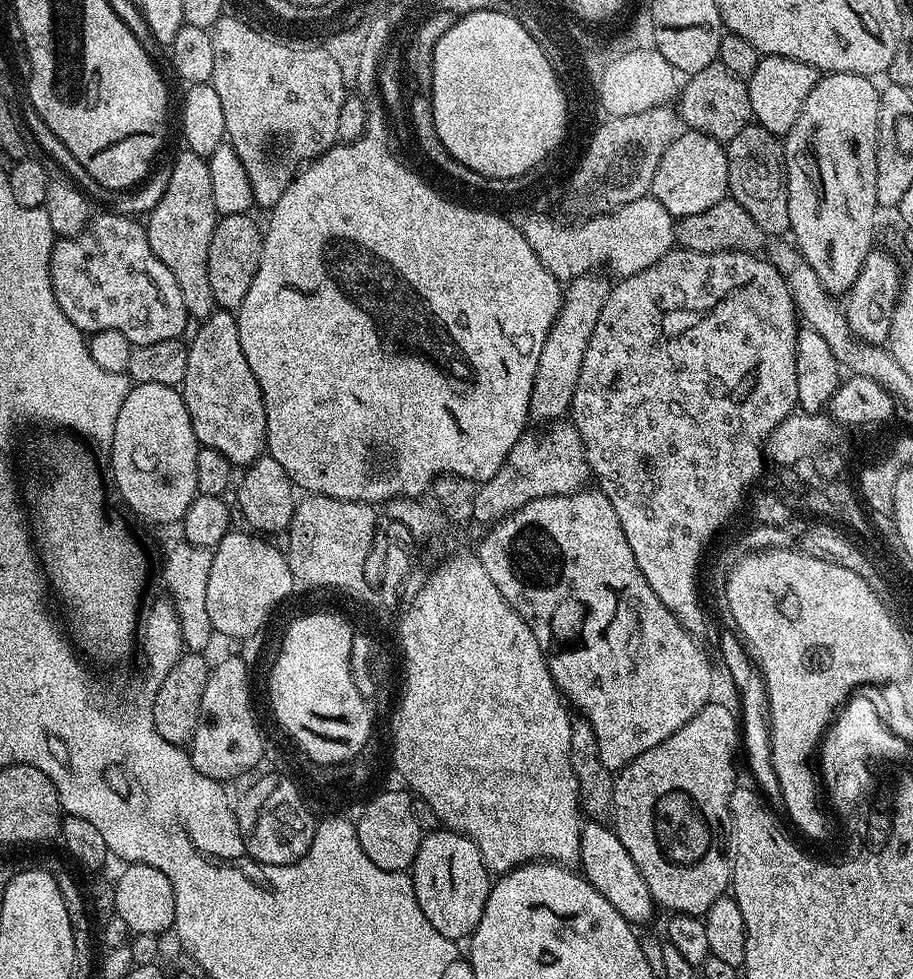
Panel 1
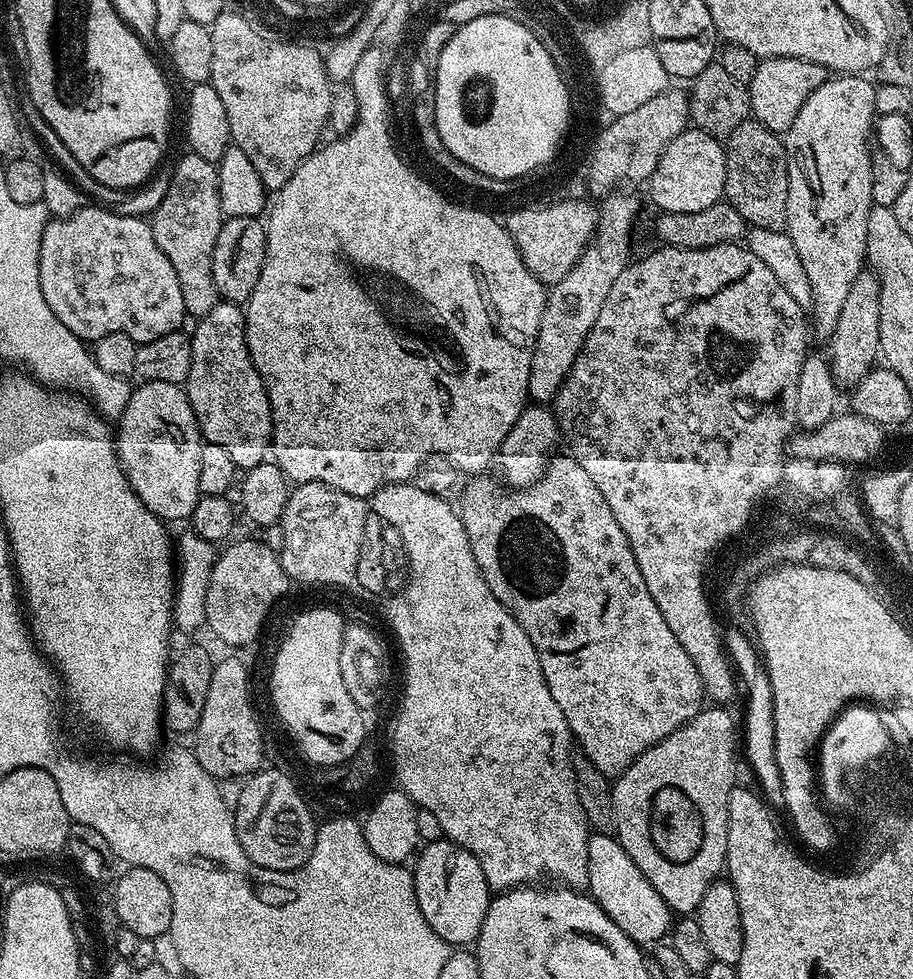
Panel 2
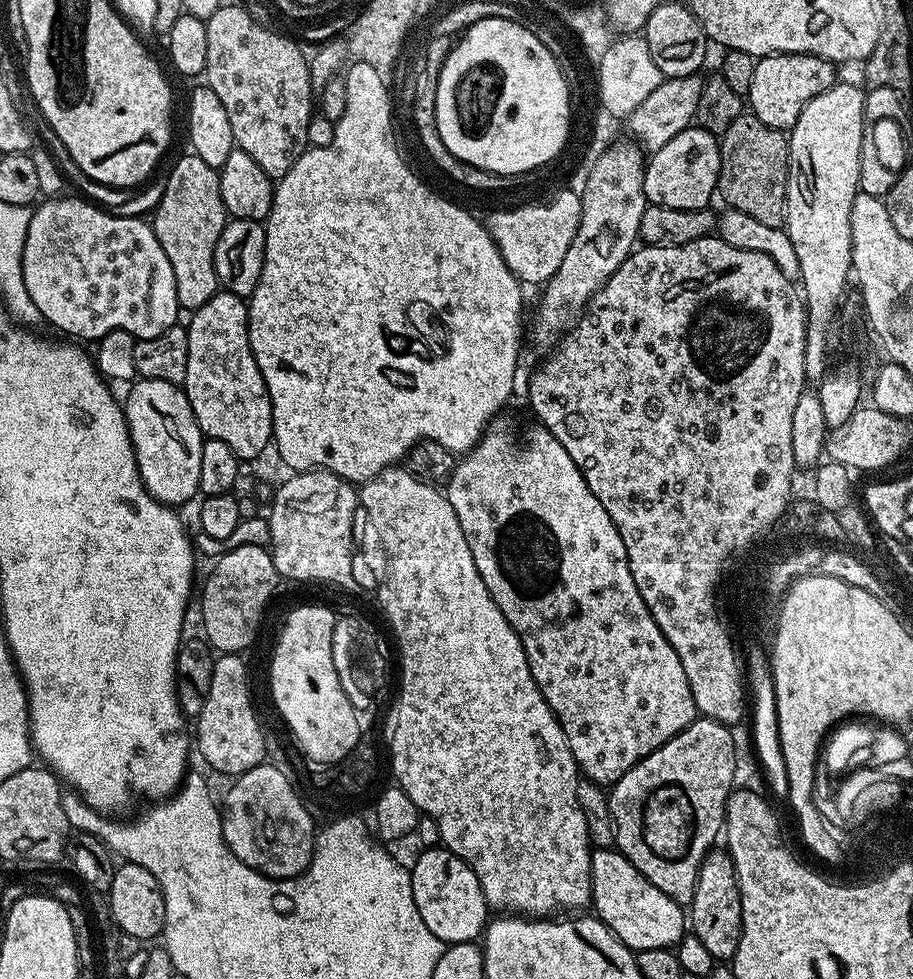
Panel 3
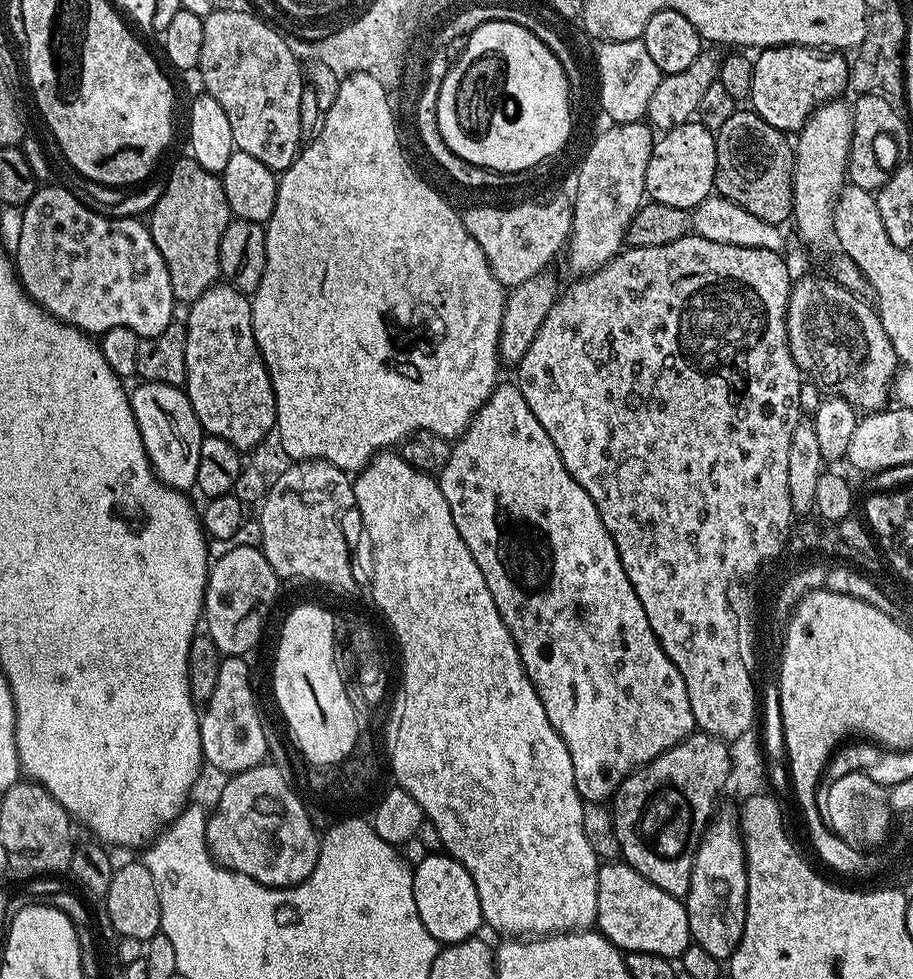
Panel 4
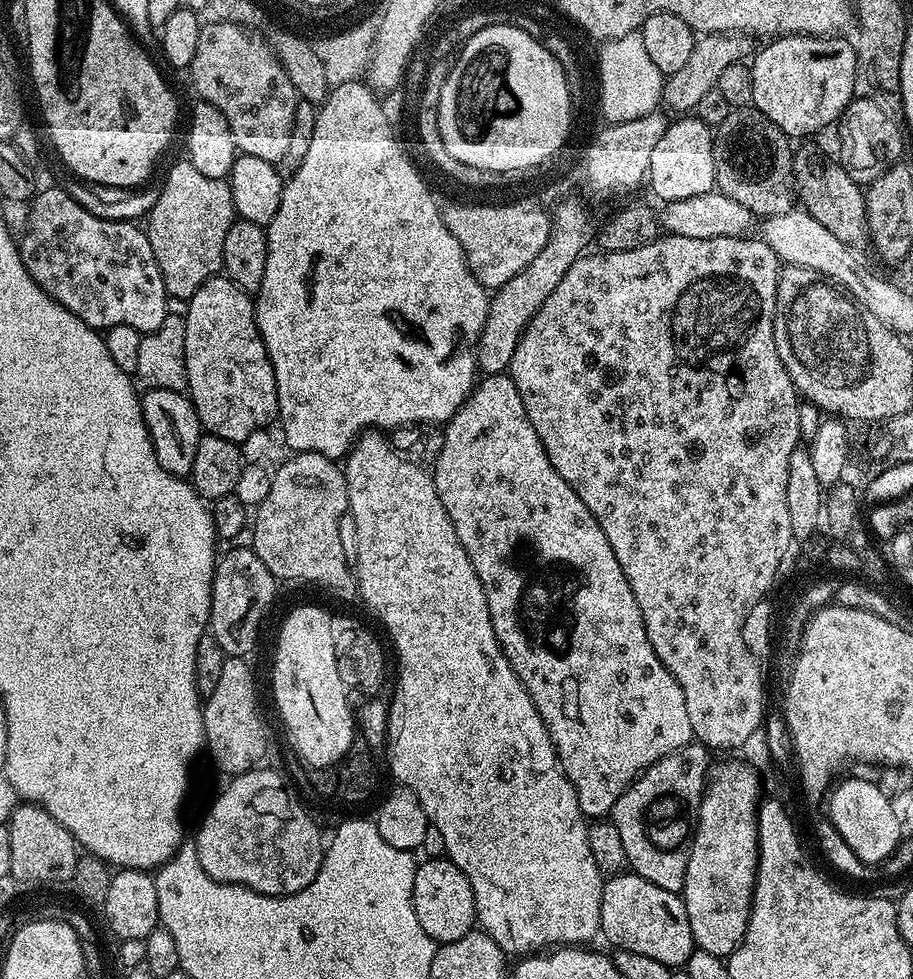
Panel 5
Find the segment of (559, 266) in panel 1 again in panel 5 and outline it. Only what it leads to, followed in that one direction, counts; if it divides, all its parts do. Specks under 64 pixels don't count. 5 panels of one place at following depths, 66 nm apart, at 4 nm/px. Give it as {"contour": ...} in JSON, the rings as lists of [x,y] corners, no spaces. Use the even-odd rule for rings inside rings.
{"contour":[[[452,208],[448,224],[464,241],[469,270],[488,290],[498,289],[510,282],[514,274],[524,272],[552,233],[552,218],[545,219],[540,212],[524,212],[524,208],[504,208],[504,212],[492,212],[492,208]]]}

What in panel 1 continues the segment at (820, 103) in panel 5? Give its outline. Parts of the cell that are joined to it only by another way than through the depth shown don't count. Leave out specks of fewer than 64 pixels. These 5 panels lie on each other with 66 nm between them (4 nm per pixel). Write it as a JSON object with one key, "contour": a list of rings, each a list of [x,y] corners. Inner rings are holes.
{"contour":[[[761,55],[754,74],[747,80],[752,120],[781,138],[787,136],[802,110],[802,102],[810,98],[818,79],[818,69],[794,58]]]}

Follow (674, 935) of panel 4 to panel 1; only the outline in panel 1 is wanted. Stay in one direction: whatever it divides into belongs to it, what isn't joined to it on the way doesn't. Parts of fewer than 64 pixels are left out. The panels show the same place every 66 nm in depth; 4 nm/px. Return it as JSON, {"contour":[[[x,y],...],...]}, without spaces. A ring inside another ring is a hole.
{"contour":[[[585,823],[580,830],[580,858],[578,861],[582,874],[592,883],[594,890],[622,914],[629,924],[641,926],[652,916],[654,901],[650,894],[650,886],[646,886],[646,878],[638,874],[638,866],[634,866],[634,858],[626,854],[626,846],[616,837],[615,831],[606,824]]]}

